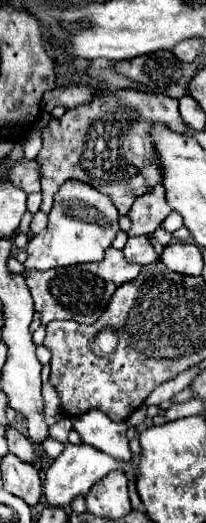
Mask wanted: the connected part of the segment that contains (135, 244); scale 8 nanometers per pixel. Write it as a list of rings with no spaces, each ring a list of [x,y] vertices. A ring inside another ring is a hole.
[[[131,236],[123,248],[123,254],[127,262],[135,262],[135,264],[151,264],[159,258],[153,246],[149,244],[147,236]]]

